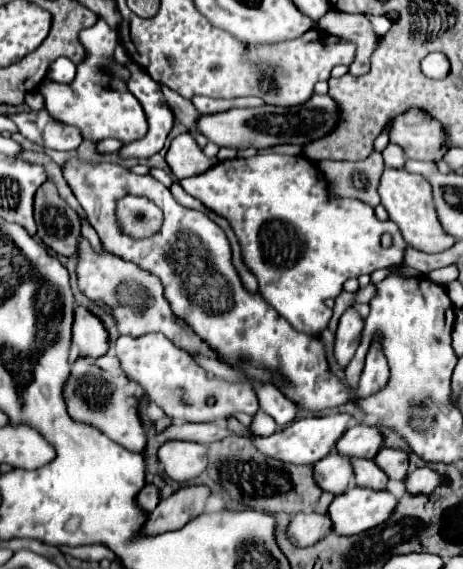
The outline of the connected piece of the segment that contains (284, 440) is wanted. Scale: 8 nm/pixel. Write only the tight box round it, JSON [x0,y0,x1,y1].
[229,414,349,464]

